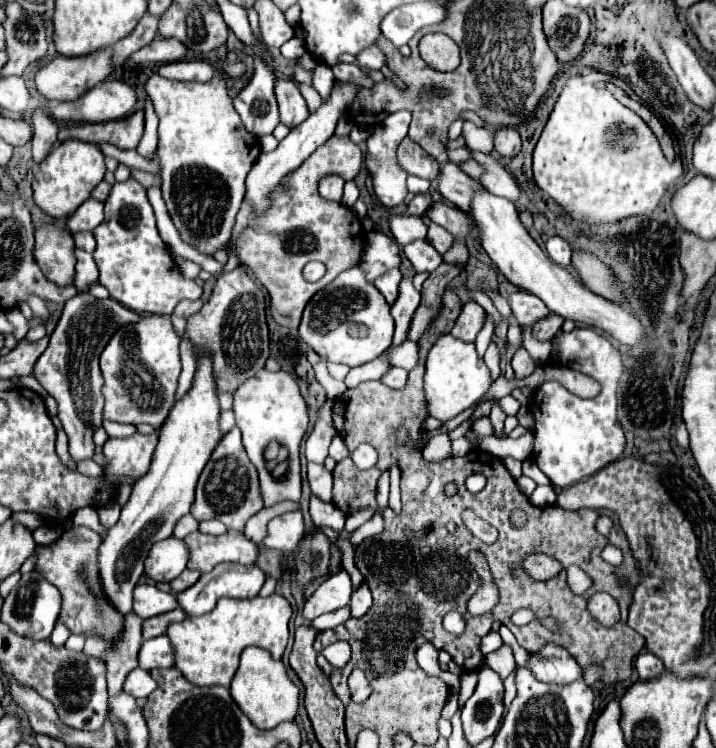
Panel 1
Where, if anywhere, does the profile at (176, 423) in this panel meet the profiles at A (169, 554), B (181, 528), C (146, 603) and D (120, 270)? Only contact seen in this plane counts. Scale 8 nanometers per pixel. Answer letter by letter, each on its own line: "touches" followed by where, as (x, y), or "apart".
A: touches (150, 549)
B: touches (178, 521)
C: touches (132, 596)
D: apart

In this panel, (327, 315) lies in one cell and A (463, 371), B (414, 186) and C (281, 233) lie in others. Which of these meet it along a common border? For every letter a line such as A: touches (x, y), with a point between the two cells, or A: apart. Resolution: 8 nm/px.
A: apart
B: apart
C: touches (322, 288)

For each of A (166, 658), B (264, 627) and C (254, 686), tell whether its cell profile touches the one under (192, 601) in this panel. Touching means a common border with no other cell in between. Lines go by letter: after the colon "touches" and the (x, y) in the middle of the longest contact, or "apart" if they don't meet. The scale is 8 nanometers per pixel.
A: apart
B: touches (218, 601)
C: apart

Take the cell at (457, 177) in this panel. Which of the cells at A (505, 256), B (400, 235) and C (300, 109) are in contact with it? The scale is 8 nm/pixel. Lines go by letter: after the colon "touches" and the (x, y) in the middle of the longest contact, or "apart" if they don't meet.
A: touches (472, 197)
B: apart
C: apart

